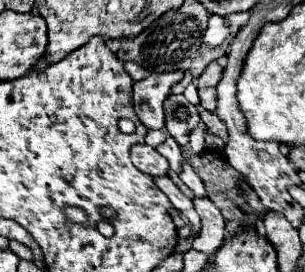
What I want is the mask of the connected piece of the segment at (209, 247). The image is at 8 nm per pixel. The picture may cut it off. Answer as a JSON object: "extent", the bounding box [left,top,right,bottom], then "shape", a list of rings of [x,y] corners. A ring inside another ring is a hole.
{"extent":[191,198,225,254],"shape":[[[195,198],[193,204],[195,204],[197,214],[201,216],[201,230],[193,238],[191,246],[205,254],[213,254],[225,238],[225,234],[223,234],[225,218],[221,216],[217,206],[209,198]]]}

